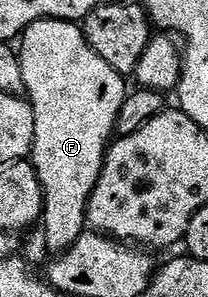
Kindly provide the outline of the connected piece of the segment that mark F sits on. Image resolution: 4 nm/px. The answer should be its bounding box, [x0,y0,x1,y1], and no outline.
[17,19,128,253]

